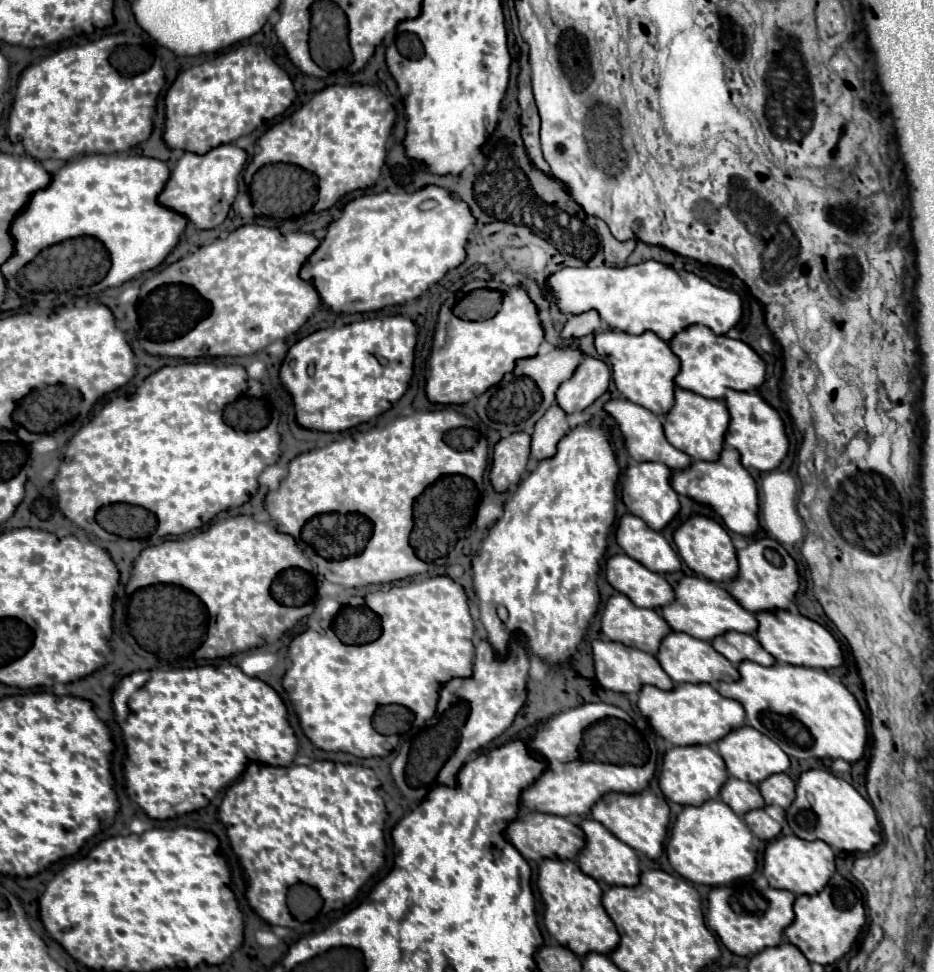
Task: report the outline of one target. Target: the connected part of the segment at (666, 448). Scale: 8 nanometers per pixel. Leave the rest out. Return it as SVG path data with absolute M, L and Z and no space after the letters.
M610 400L610 402L606 404L606 410L608 410L608 412L614 416L614 420L620 424L620 430L622 430L622 434L624 434L624 438L626 438L626 450L628 450L630 458L634 458L636 462L662 462L662 464L666 464L670 470L684 470L684 468L690 466L692 458L690 458L686 452L674 448L674 446L666 440L662 420L660 420L656 414L652 414L650 410L646 410L646 408L638 406L638 404L632 404L632 402L628 402L628 400Z

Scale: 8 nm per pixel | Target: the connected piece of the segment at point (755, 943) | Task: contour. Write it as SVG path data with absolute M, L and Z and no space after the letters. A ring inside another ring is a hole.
M756 872L744 880L712 888L708 896L707 924L714 934L720 936L722 944L730 952L738 956L758 954L768 946L780 944L786 926L794 922L794 900L796 896L792 892L770 888L768 880Z

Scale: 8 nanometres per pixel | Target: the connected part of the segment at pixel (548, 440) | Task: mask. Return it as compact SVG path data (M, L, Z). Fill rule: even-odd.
M552 404L534 426L532 458L540 460L540 458L550 458L552 454L556 454L556 442L560 442L564 434L568 434L566 412L558 404Z

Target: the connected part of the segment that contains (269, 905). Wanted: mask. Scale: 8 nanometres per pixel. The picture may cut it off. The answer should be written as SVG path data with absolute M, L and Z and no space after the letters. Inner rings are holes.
M316 760L308 766L294 764L284 768L250 762L250 768L244 770L242 778L226 790L218 814L250 880L248 902L270 924L292 924L292 914L286 908L286 892L292 884L308 882L320 890L320 896L324 898L324 910L338 910L348 906L364 882L384 864L386 842L382 828L388 812L384 798L380 796L380 780L372 768L330 760ZM248 830L260 830L262 834L244 838L244 832Z

